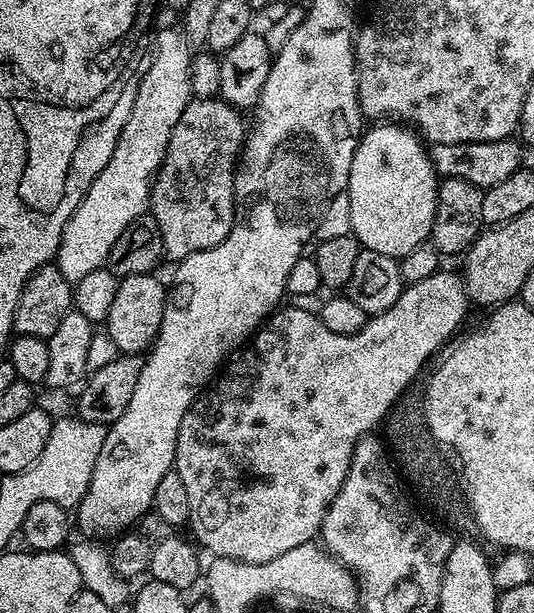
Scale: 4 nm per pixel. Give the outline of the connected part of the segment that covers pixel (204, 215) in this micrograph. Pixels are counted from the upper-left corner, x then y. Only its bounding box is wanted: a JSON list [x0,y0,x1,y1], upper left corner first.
[149,96,247,263]

